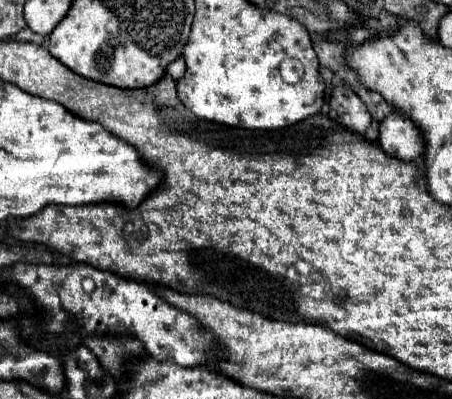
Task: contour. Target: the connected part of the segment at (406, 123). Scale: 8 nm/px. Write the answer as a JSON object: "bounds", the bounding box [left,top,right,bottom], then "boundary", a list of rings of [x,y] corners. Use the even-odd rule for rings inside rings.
{"bounds":[379,111,423,161],"boundary":[[[399,111],[389,113],[383,121],[379,121],[379,141],[381,149],[389,157],[397,157],[403,161],[417,159],[423,153],[423,139],[415,125]]]}

